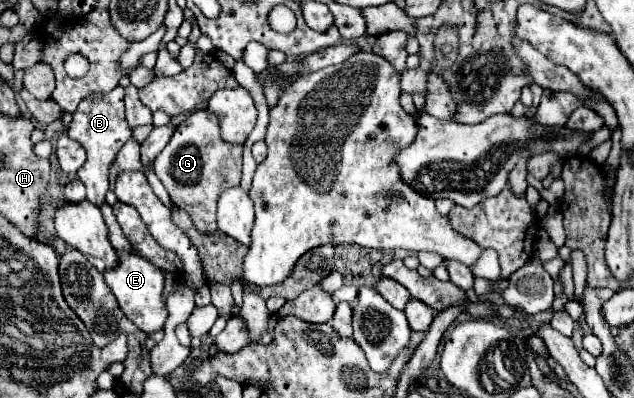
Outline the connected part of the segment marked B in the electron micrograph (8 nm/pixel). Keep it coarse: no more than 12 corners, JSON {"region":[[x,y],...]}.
{"region":[[124,89],[84,99],[68,137],[88,153],[86,199],[104,203],[108,169],[132,137]]}

